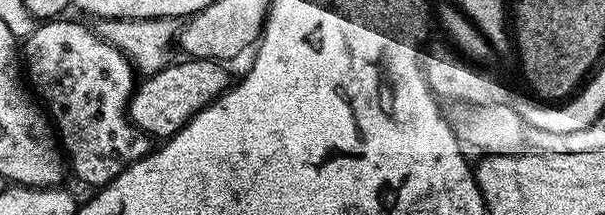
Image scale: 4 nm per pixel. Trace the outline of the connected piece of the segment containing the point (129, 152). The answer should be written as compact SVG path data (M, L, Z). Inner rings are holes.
M65 20L42 21L31 36L24 38L23 69L32 92L41 96L40 104L47 110L55 126L60 148L71 166L72 176L74 173L85 185L100 187L114 181L124 169L131 167L131 163L147 156L151 151L151 141L129 120L129 101L133 98L135 88L132 63L92 28L87 29L77 21Z

